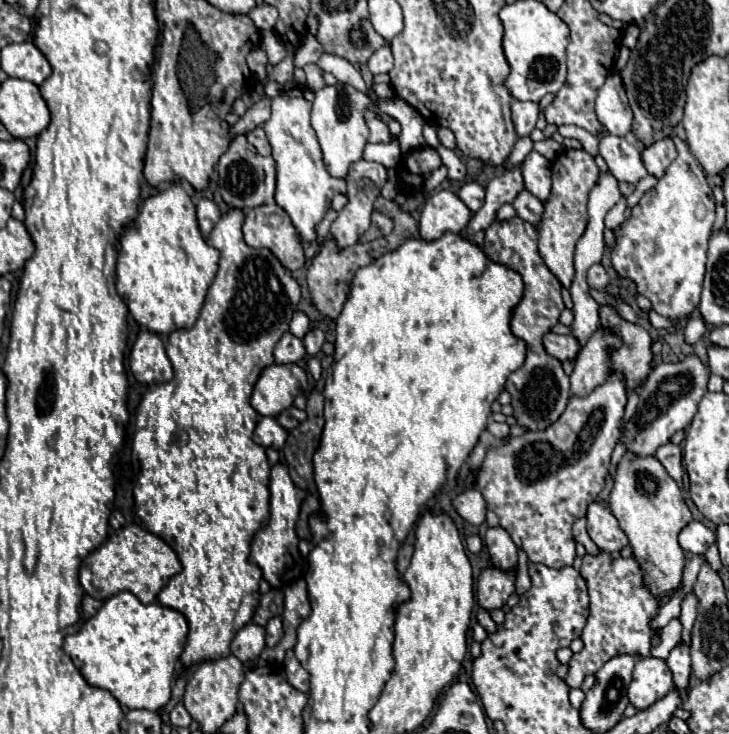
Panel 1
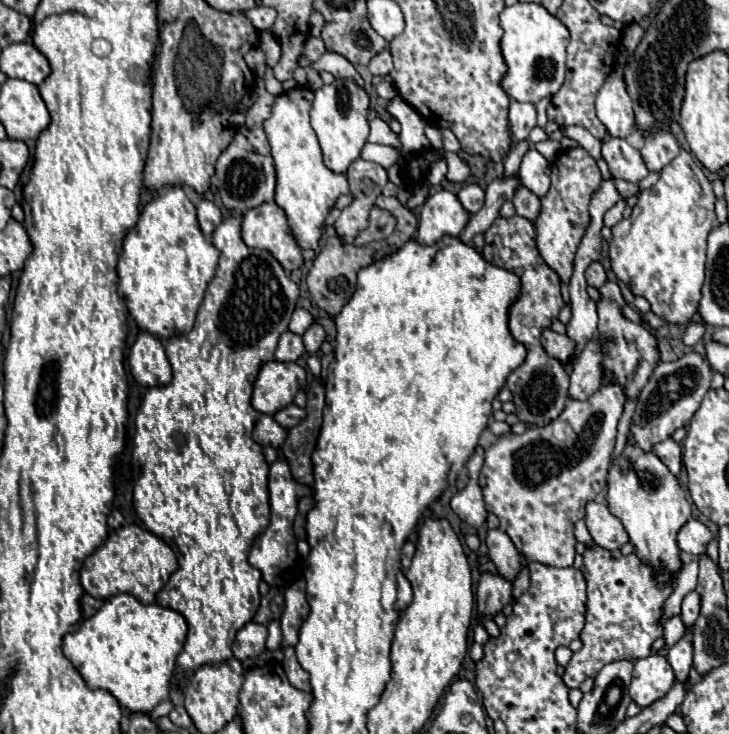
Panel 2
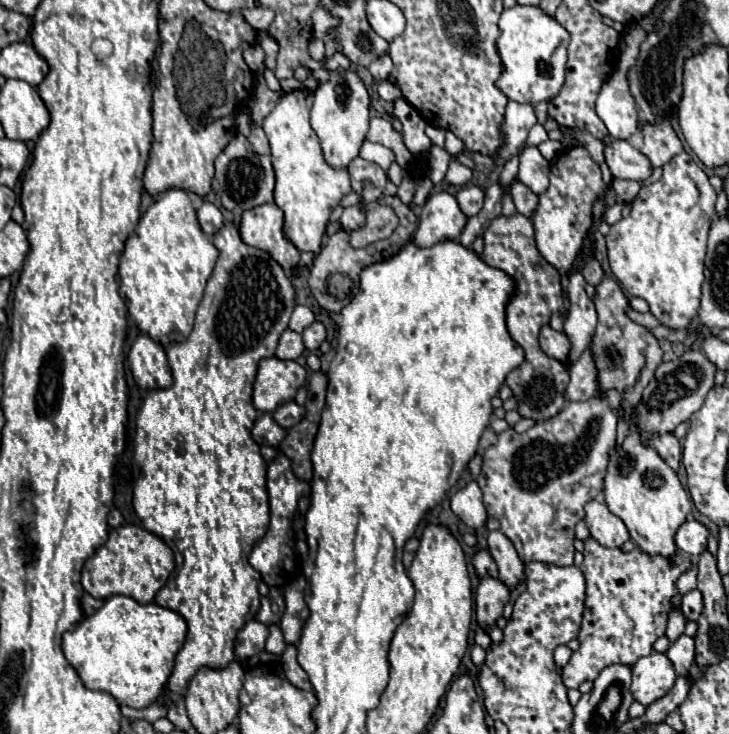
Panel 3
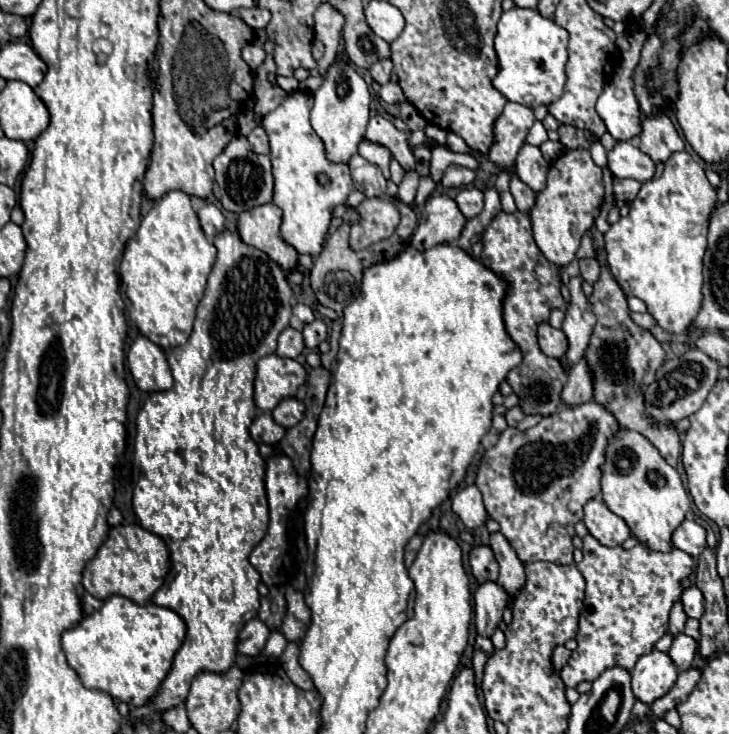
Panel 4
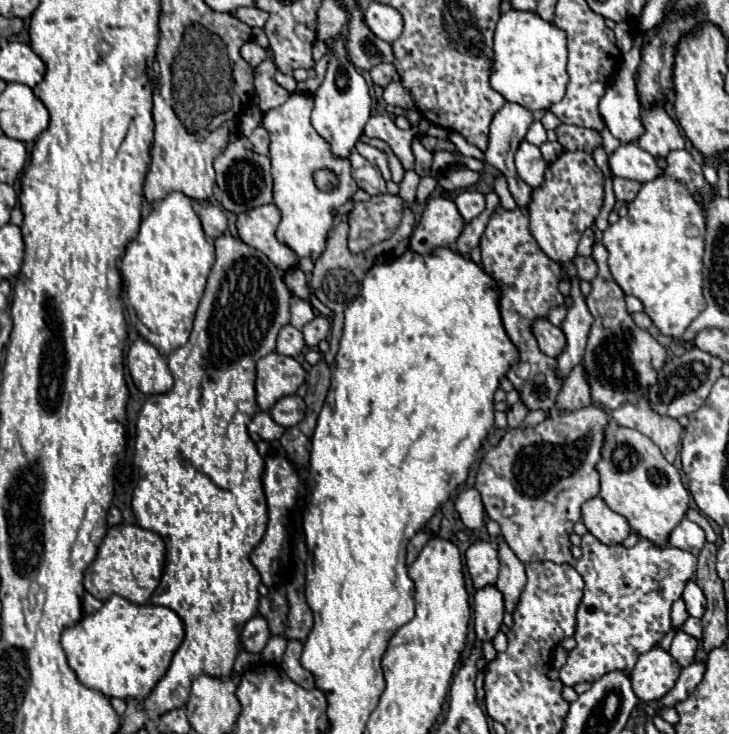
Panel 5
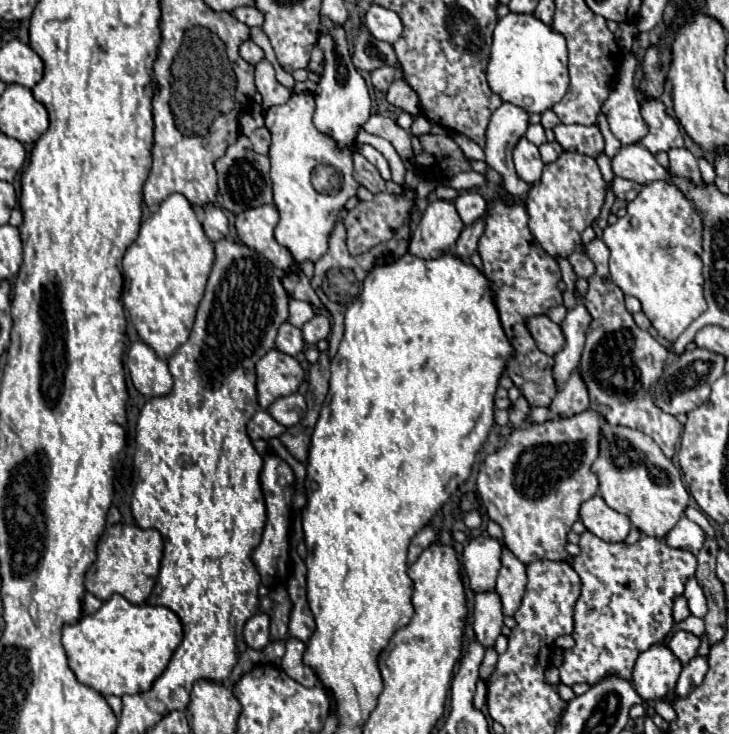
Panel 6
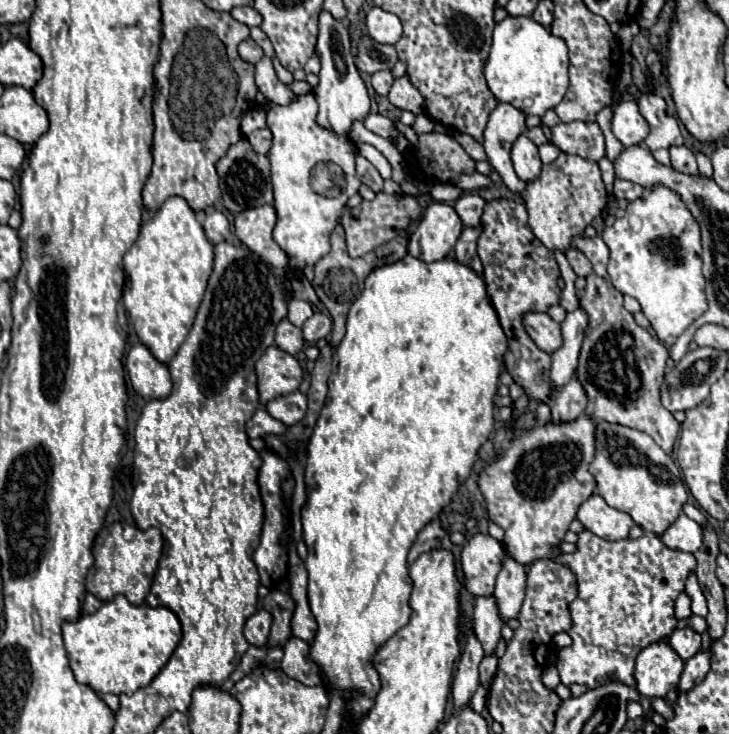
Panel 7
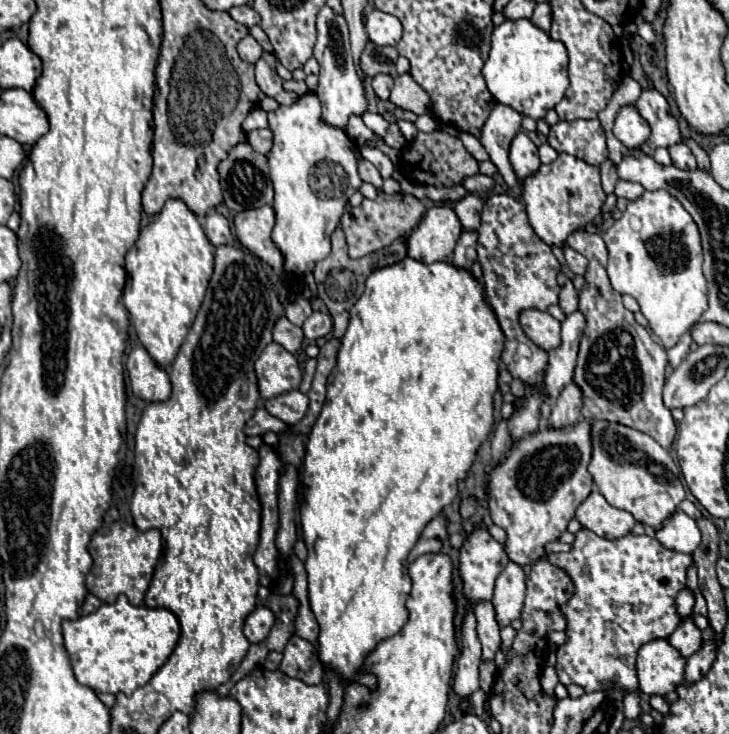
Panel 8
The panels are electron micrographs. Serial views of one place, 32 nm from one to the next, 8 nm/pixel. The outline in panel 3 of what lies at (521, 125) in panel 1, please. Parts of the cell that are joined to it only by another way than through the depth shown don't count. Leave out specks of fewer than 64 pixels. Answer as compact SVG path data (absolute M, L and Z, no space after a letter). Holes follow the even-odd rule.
M508 102L504 120L500 124L500 134L504 138L502 146L494 152L494 160L510 160L524 144L528 130L536 124L536 114L530 104L518 104L518 102Z

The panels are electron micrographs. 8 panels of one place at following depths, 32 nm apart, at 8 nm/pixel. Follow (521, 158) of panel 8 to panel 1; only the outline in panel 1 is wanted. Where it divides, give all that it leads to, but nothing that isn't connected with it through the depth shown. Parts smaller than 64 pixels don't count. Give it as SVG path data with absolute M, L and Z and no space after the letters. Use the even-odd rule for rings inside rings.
M532 150L524 162L522 162L522 176L524 176L524 188L530 190L538 200L546 200L550 196L550 162Z

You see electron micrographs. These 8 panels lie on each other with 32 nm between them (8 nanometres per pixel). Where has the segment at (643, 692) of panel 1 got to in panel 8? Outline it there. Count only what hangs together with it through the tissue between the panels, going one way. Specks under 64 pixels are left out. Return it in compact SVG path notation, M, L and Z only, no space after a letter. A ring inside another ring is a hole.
M656 638L638 650L636 668L644 694L666 696L684 680L686 658L680 656L666 638Z

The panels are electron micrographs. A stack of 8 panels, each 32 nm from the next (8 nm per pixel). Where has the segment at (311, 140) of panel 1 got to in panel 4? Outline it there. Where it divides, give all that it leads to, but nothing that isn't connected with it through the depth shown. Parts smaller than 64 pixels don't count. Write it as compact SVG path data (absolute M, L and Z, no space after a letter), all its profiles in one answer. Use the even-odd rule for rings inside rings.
M296 90L268 116L262 118L262 126L270 136L270 160L274 174L274 204L282 210L280 238L288 242L298 254L318 256L324 248L324 238L330 228L332 212L344 204L352 192L352 178L348 164L332 164L324 156L324 142L310 126L312 94ZM316 174L326 174L328 184L318 184Z

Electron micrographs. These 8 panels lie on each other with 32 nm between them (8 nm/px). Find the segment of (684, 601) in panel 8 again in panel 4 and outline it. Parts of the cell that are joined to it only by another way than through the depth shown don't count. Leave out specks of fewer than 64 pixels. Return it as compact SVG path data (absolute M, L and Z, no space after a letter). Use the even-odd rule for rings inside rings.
M678 600L678 602L672 606L672 612L670 612L670 634L676 636L678 632L682 632L686 620L688 620L688 616L686 616L686 612L684 612L684 606L682 606L682 602Z

